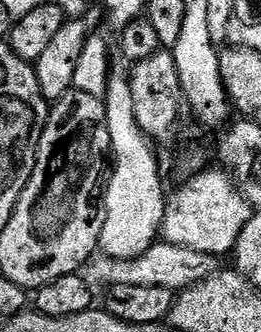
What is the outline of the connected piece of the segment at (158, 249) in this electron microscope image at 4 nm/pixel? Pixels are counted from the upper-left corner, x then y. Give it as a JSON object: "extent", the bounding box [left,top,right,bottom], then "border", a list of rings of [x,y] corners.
{"extent":[87,242,219,292],"border":[[[156,242],[137,258],[115,259],[97,256],[91,260],[87,274],[94,283],[101,283],[101,286],[161,287],[178,292],[203,282],[209,275],[215,273],[219,268],[217,262],[218,257],[213,254]]]}

